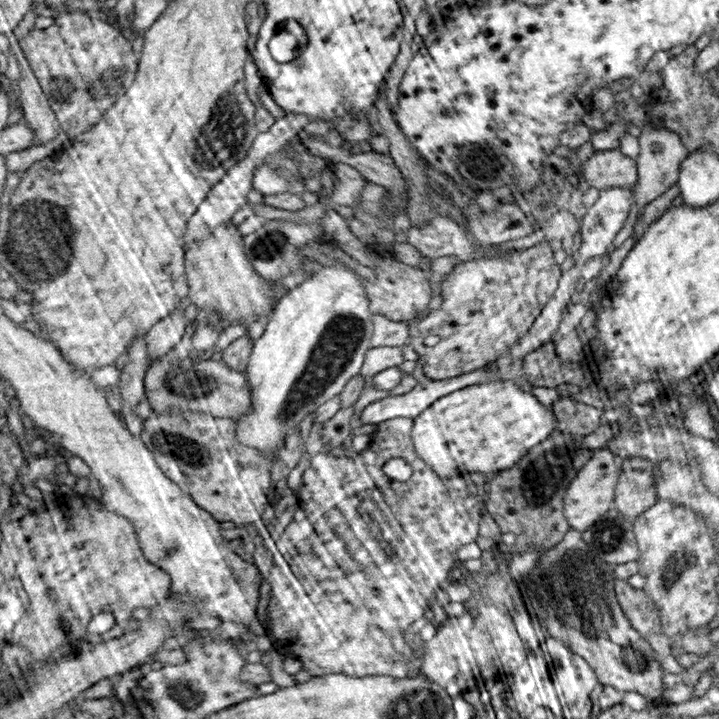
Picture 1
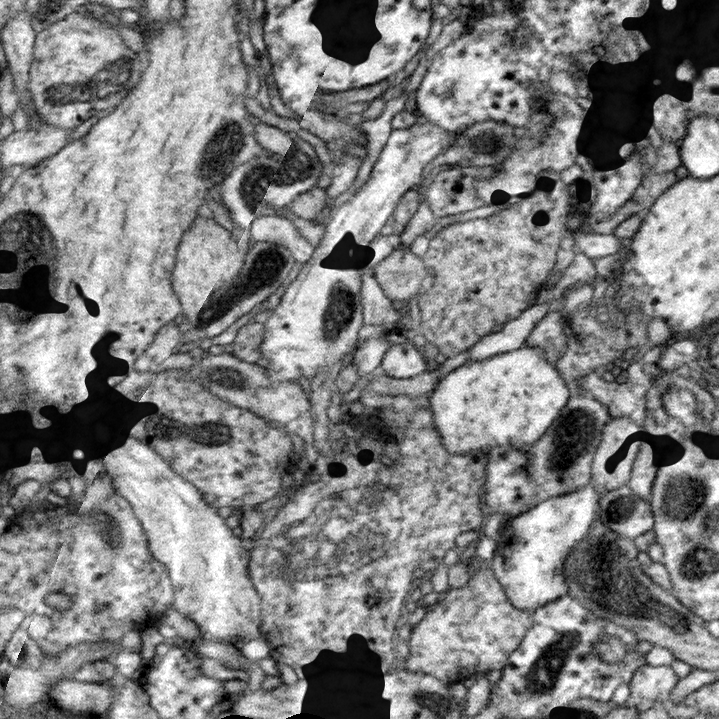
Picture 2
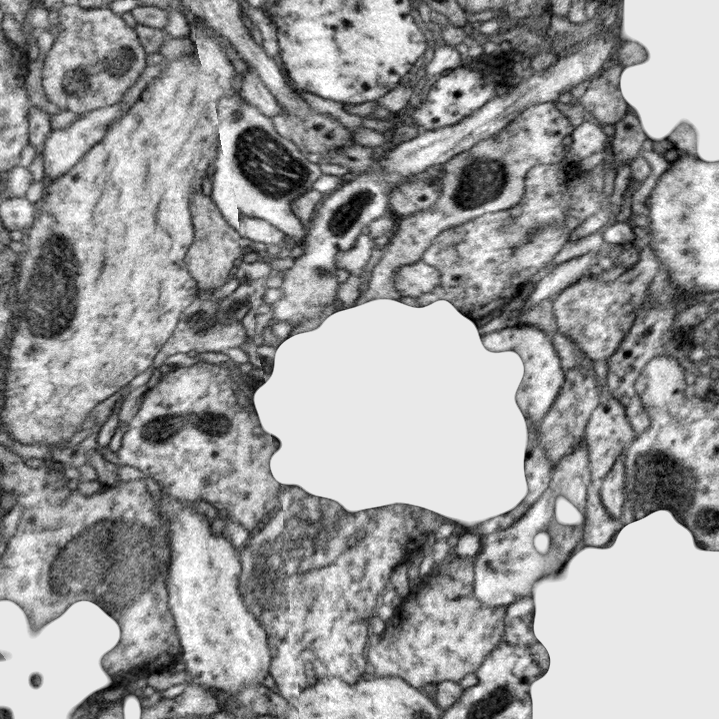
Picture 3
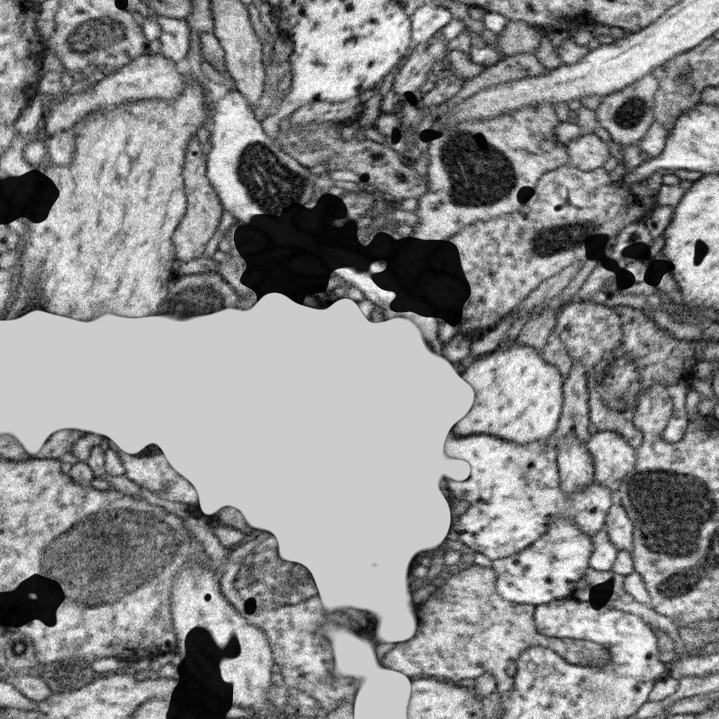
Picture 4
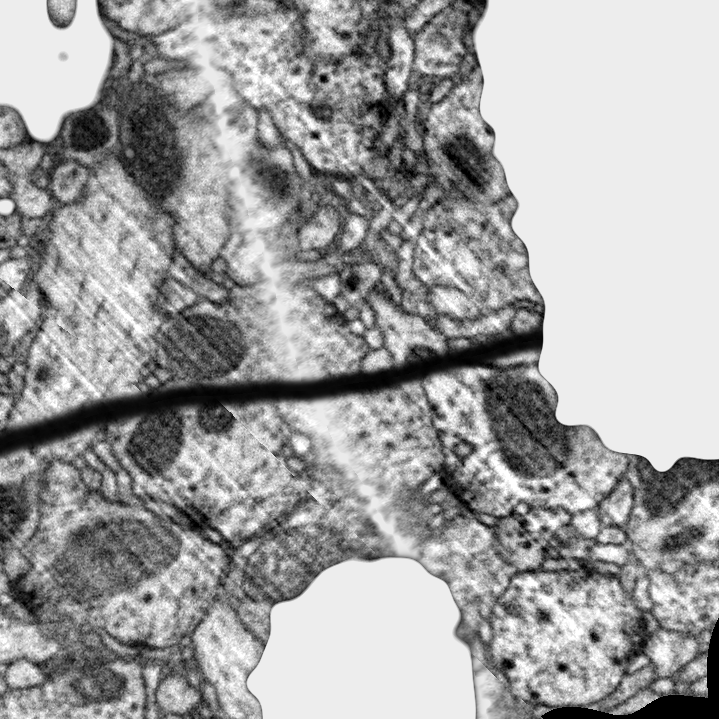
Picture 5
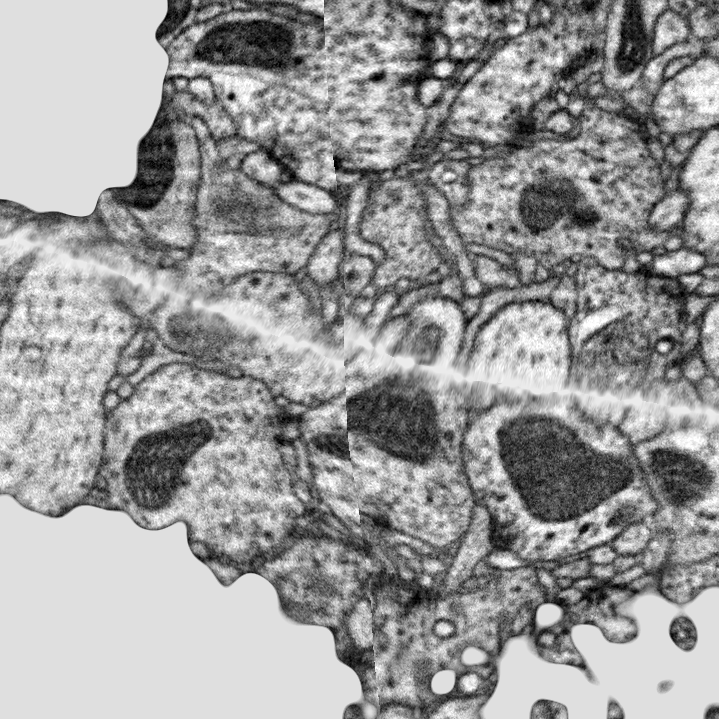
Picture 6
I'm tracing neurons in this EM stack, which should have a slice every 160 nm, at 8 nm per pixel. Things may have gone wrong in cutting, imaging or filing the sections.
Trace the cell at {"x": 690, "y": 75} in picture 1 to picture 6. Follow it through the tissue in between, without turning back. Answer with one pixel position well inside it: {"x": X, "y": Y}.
{"x": 672, "y": 29}

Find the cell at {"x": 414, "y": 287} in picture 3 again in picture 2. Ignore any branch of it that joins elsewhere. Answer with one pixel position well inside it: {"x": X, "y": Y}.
{"x": 399, "y": 274}

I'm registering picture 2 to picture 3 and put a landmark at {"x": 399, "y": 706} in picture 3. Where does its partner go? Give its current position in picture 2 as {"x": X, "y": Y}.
{"x": 426, "y": 699}

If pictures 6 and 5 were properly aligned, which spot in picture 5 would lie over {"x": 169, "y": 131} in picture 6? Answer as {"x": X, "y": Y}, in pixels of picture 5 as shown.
{"x": 188, "y": 116}

